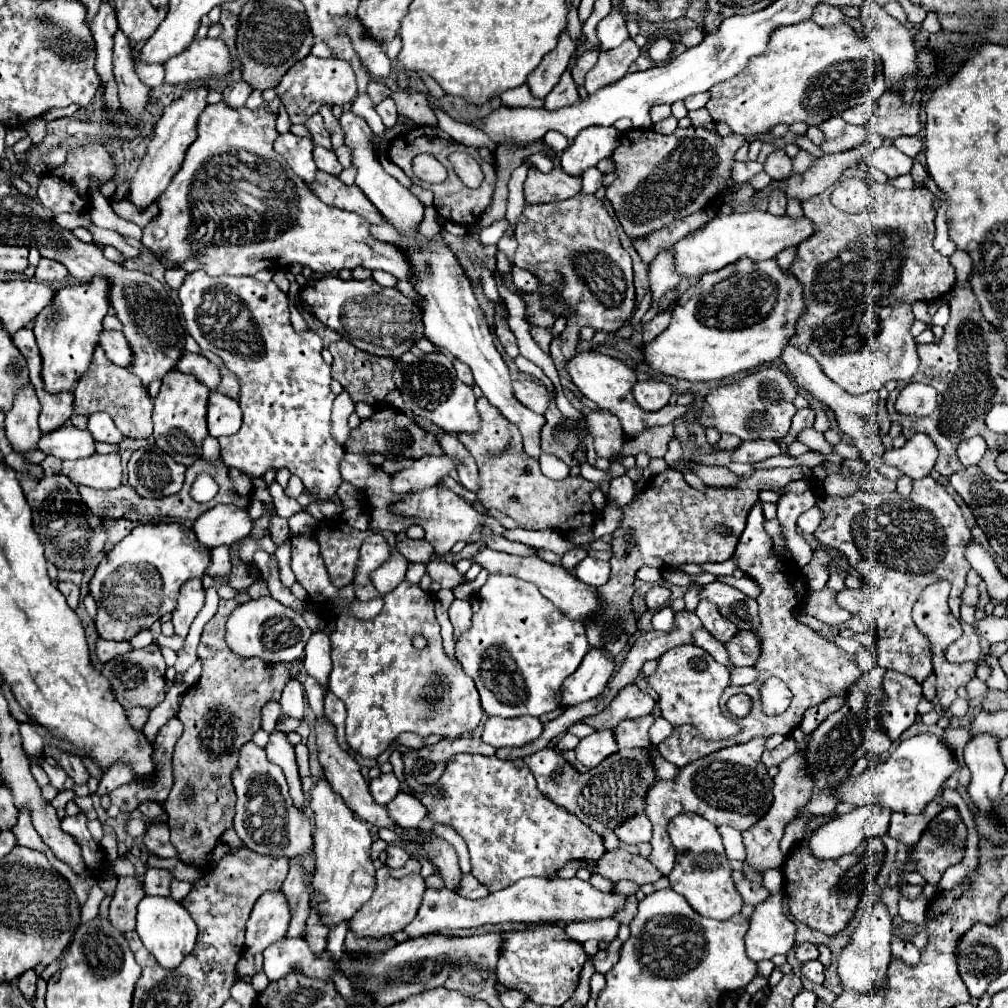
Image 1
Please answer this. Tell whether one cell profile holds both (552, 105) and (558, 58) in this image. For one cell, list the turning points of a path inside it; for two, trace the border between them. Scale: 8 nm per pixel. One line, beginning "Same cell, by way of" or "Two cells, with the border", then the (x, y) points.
Two cells, with the border (544, 100), (553, 90), (553, 87), (559, 83), (561, 75), (568, 70)

